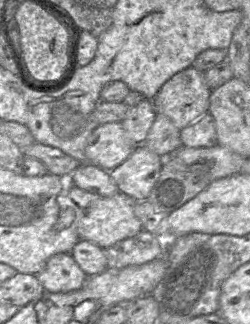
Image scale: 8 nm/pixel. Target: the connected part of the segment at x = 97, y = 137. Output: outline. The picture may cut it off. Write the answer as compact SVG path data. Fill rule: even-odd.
M121 123L97 126L87 139L85 159L88 163L111 171L123 163L135 149Z

